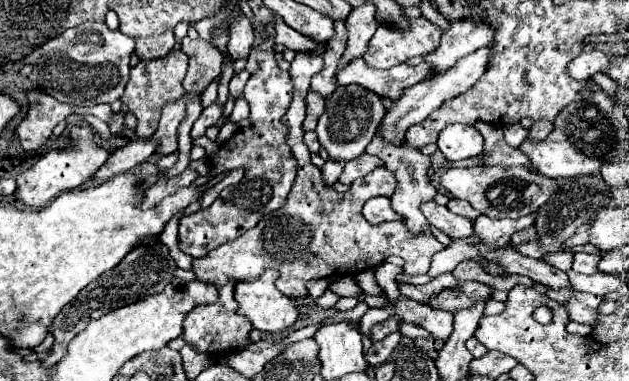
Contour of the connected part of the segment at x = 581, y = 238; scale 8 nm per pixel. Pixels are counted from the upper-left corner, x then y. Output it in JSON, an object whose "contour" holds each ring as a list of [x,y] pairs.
{"contour":[[[581,225],[581,227],[575,231],[575,235],[571,237],[571,241],[567,241],[567,245],[563,247],[563,251],[571,251],[575,245],[585,245],[585,243],[589,243],[589,233],[587,233],[587,229],[589,229],[589,225]]]}

